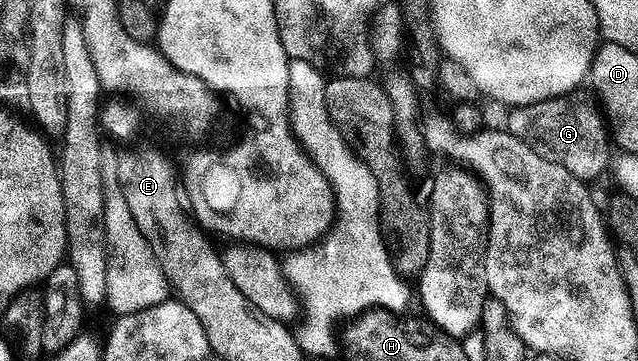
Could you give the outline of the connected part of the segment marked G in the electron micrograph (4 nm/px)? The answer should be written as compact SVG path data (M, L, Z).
M578 89L565 96L514 106L508 113L511 114L505 124L506 132L521 139L521 143L537 151L543 159L564 167L580 181L589 183L606 167L608 170L611 163L609 129L592 92Z

